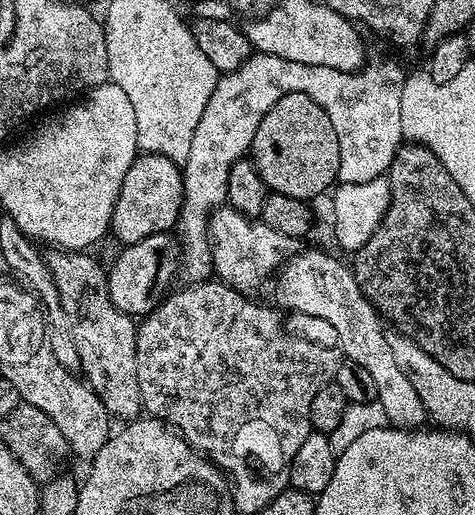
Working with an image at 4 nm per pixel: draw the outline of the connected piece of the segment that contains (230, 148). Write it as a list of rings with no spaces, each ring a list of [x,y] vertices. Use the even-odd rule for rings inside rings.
[[[254,52],[238,69],[218,76],[215,91],[203,111],[203,119],[199,119],[199,127],[195,127],[195,139],[191,139],[191,155],[187,155],[183,164],[185,194],[181,200],[181,216],[177,218],[175,237],[179,242],[179,269],[182,274],[185,272],[186,282],[200,283],[214,272],[209,241],[209,218],[214,210],[226,204],[226,185],[233,165],[250,152],[251,138],[255,135],[263,115],[267,115],[267,111],[275,107],[275,103],[279,103],[283,95],[302,93],[315,99],[315,103],[319,103],[319,107],[327,111],[327,119],[331,119],[331,127],[335,127],[335,136],[339,138],[337,181],[340,184],[367,183],[367,179],[388,174],[391,163],[403,144],[401,100],[407,73],[393,61],[381,61],[378,65],[371,65],[353,73],[341,73],[331,67],[297,63],[270,53]]]

